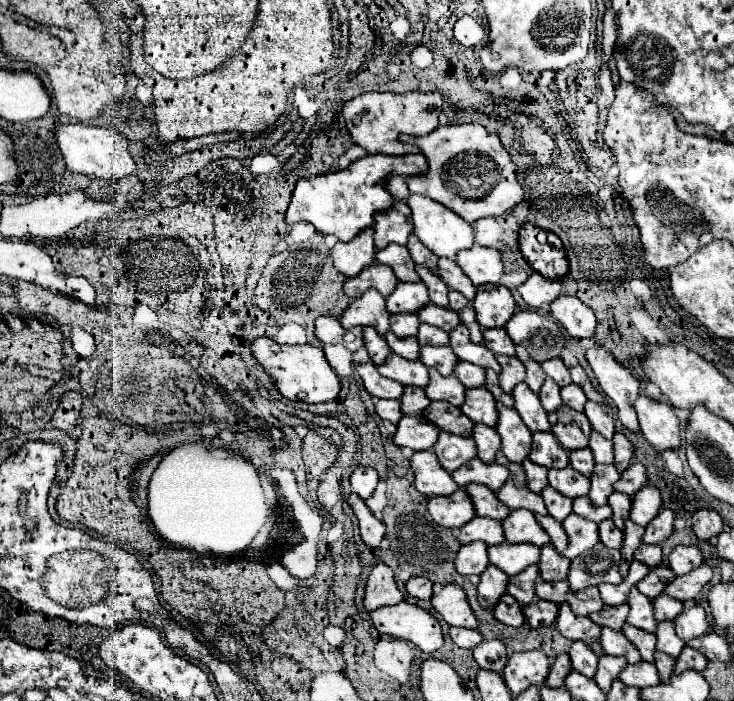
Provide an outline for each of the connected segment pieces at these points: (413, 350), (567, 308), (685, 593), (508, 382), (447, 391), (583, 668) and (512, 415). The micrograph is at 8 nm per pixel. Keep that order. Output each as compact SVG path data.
M392 331L386 335L386 341L390 345L390 349L410 361L418 361L420 359L420 343L416 337L408 337L408 339L400 339L396 335L392 335Z
M560 295L552 305L550 305L550 313L554 319L558 319L564 329L576 337L594 337L594 329L596 329L596 317L594 311L584 305L578 297L572 295Z
M702 563L698 569L682 575L682 577L676 577L668 587L666 587L666 595L674 597L674 599L680 599L680 601L690 601L690 599L696 599L698 593L704 589L704 585L712 579L712 571L710 571L710 565L708 563Z
M498 355L496 359L498 359L498 363L502 365L502 373L500 373L498 383L500 383L500 387L502 387L506 393L510 393L520 381L524 381L524 377L526 377L526 367L524 367L524 363L522 363L520 359L516 359L516 357Z
M430 367L430 383L426 387L426 395L432 401L448 401L456 407L462 407L464 399L466 399L466 387L460 383L460 379L456 375L440 375L434 367Z
M574 641L568 655L570 655L572 667L576 671L580 671L586 677L594 677L596 667L598 667L598 657L592 653L592 649L588 645L584 645L584 641Z
M496 403L496 405L500 415L496 431L502 437L502 451L510 461L522 463L532 449L532 433L528 431L528 427L524 427L524 421L514 409L502 403Z

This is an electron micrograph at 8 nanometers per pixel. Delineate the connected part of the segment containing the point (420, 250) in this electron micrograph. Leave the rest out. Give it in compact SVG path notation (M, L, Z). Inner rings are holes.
M412 235L412 237L408 239L408 245L406 245L406 247L410 249L412 259L414 259L418 265L426 265L432 273L438 273L438 257L436 257L416 235Z

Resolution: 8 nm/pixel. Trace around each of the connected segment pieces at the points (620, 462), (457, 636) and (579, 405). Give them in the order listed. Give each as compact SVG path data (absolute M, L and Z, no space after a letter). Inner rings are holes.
M616 433L612 443L614 443L614 467L620 473L624 473L624 469L628 469L628 465L634 459L634 445L628 441L624 433Z
M450 627L450 637L462 649L474 649L474 647L478 647L484 641L480 631L462 629L462 627Z
M570 383L570 385L566 385L562 391L560 391L560 395L562 395L562 401L564 401L564 405L568 405L568 407L572 407L574 411L584 411L584 405L586 405L586 395L584 395L584 391L578 387L578 385L574 385L574 383Z

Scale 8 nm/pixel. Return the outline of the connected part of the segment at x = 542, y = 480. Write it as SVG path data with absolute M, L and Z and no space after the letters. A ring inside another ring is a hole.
M526 459L524 463L524 471L526 471L526 479L528 479L528 489L532 489L534 493L540 493L546 485L548 485L548 469L542 467L542 465L536 465L532 463L530 459Z

